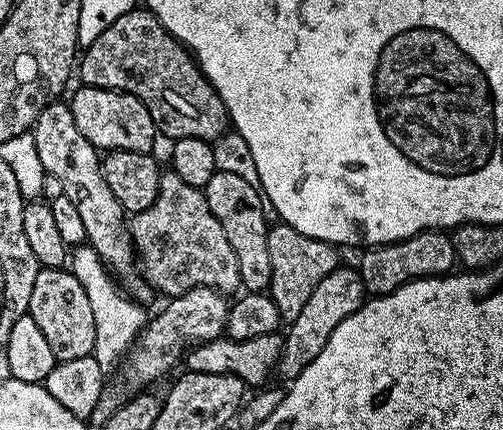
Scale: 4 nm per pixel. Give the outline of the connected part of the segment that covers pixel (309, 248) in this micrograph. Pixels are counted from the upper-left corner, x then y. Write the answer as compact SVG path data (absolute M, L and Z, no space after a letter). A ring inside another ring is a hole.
M274 223L267 234L267 250L271 254L271 282L267 289L269 297L279 306L282 321L291 322L299 318L303 306L307 306L307 298L323 282L327 274L338 268L338 249L319 238L311 238L307 234L299 234L290 224Z

